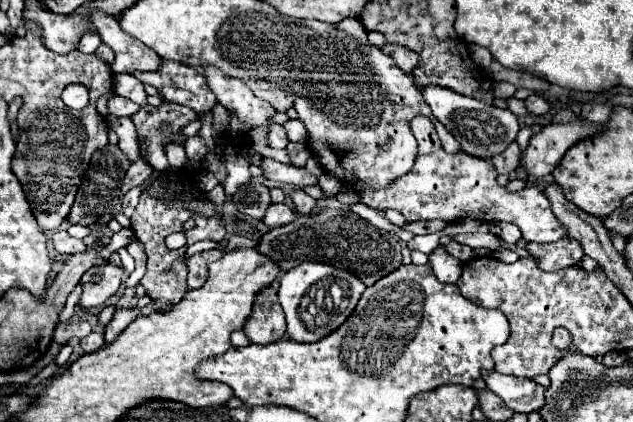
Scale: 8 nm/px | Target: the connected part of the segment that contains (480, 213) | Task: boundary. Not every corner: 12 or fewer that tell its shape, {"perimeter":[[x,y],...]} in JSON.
{"perimeter":[[426,116],[412,170],[370,208],[408,222],[516,224],[526,242],[566,236],[536,186],[508,192],[490,160],[448,154]]}

